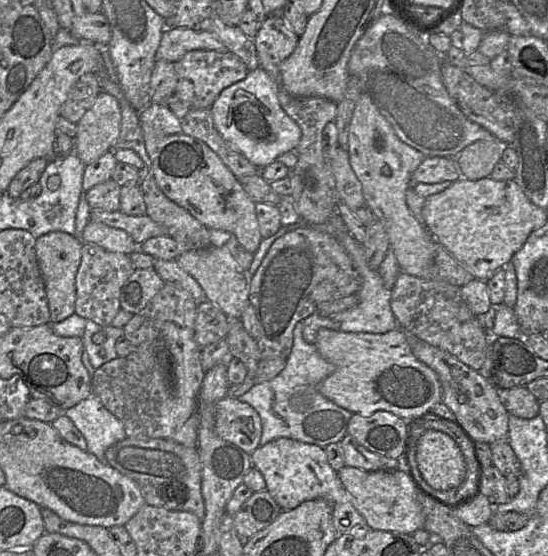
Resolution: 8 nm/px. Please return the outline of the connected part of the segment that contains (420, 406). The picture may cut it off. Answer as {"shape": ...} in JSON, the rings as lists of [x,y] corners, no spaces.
{"shape":[[[320,328],[314,345],[335,368],[318,385],[318,391],[352,414],[369,416],[384,410],[410,421],[441,402],[442,387],[437,374],[412,354],[405,331],[401,328],[384,334]]]}

